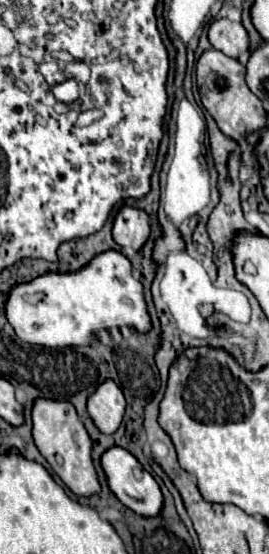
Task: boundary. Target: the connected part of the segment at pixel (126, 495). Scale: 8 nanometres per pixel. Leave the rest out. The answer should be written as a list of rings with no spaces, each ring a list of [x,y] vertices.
[[[109,447],[103,455],[101,455],[101,467],[105,471],[105,477],[107,477],[107,483],[109,483],[109,489],[117,495],[117,499],[137,511],[139,515],[157,515],[161,511],[161,505],[163,505],[163,495],[161,495],[161,489],[157,485],[157,481],[141,467],[141,463],[133,457],[133,453],[129,453],[127,449],[123,447]]]

